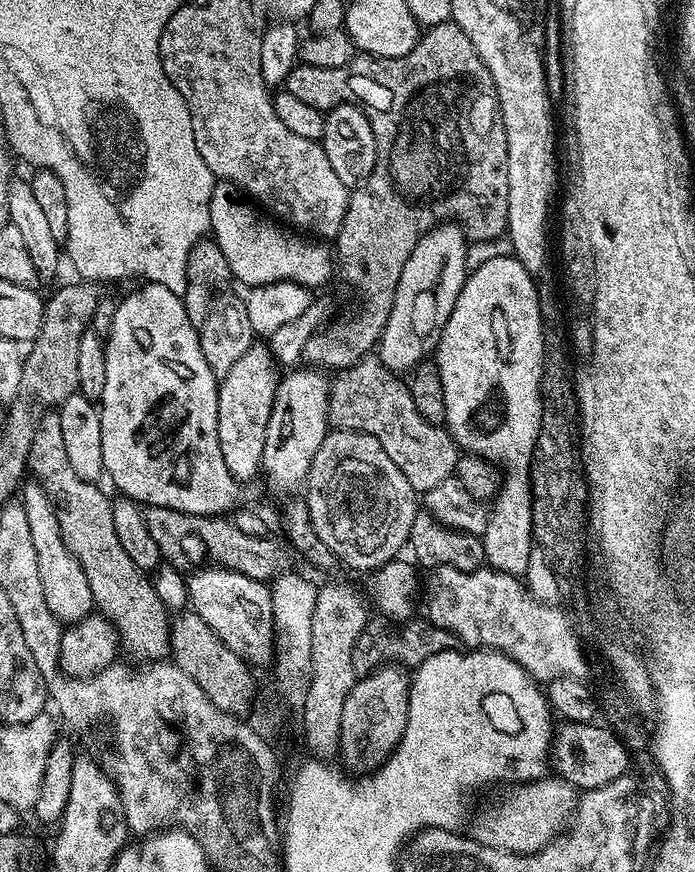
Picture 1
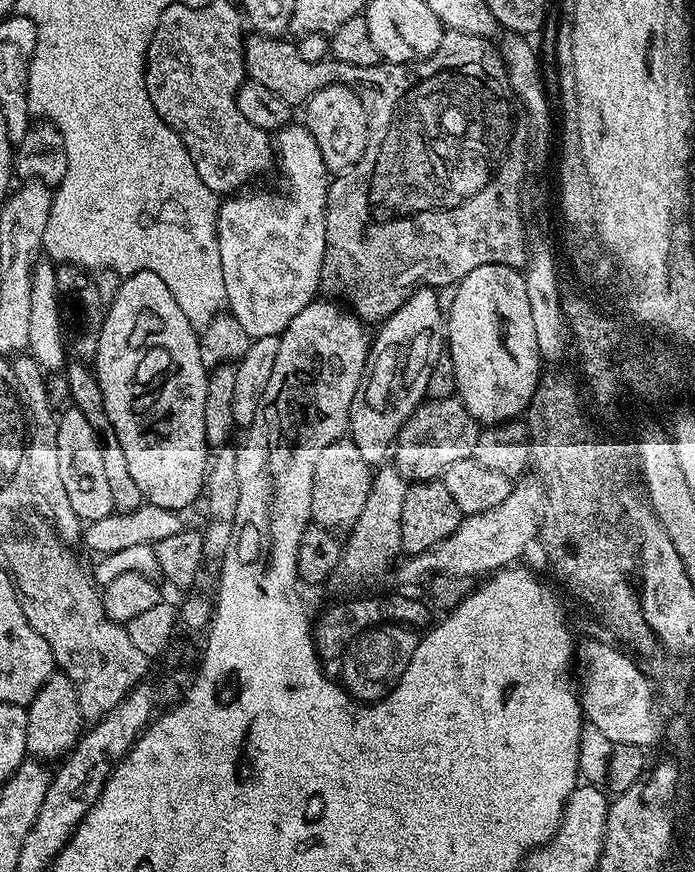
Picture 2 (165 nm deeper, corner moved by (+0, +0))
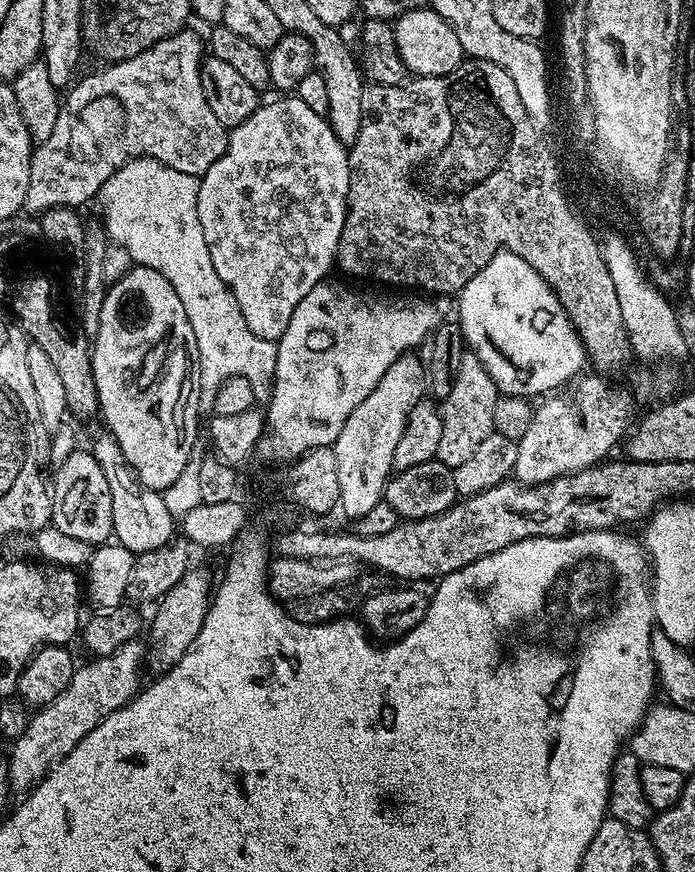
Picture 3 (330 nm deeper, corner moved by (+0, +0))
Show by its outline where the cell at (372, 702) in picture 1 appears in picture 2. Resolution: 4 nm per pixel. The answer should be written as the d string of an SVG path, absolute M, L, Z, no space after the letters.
M380 624L376 628L367 628L362 634L358 634L350 642L344 655L338 661L340 667L339 683L348 691L349 696L361 702L375 702L388 694L388 691L396 685L400 675L410 666L410 658L414 658L416 641L418 639L417 629L408 628L404 624Z

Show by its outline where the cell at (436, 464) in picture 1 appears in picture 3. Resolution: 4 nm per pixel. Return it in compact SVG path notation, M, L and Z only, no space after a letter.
M466 350L462 354L462 366L458 366L454 386L439 405L442 438L438 441L436 459L441 460L447 468L462 466L462 462L473 456L479 444L494 431L494 402L497 395L496 383L494 378L490 378L486 366L482 366L475 352Z

